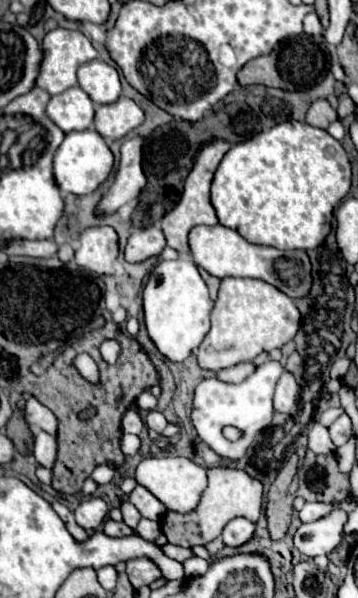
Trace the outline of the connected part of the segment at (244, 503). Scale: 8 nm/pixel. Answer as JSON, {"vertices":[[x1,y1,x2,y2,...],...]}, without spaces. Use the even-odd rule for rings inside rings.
{"vertices":[[213,467,207,469,209,485,201,497,199,507,193,513,181,515,175,511,169,511,161,523,161,529,169,543,181,545,181,547,195,547,205,545,219,537,223,531,223,525,235,517,245,517,253,523,257,523,261,515,261,503,263,503,263,483,255,481,249,473,243,473,241,469,227,469,227,467]]}

